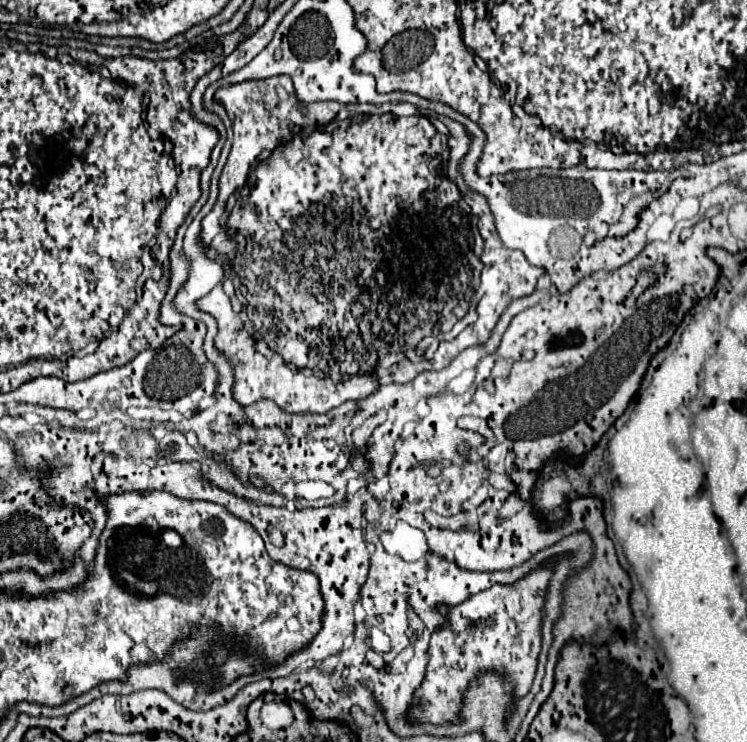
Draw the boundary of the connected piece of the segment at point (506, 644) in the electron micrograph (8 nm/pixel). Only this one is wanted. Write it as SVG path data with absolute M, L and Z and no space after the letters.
M551 565L533 571L533 575L513 583L513 587L493 585L489 591L481 591L465 603L445 611L449 623L445 629L431 635L429 645L429 671L415 695L413 711L409 719L425 719L427 723L459 721L459 707L463 691L479 671L497 669L511 677L515 683L515 695L529 693L537 671L537 651L541 647L541 611L547 583L551 579Z

